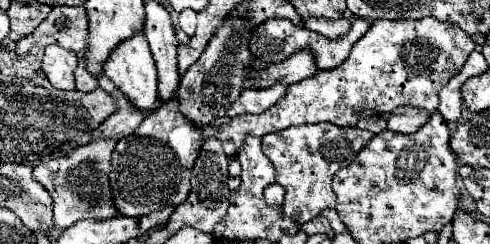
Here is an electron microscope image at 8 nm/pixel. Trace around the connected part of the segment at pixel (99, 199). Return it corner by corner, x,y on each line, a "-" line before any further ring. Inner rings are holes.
94,143
94,147
86,145
76,151
72,151
66,157
50,159
38,167
32,169
34,181
38,181
54,199
54,225
56,227
70,227
78,219
112,219
118,217
114,211
114,203
110,203
110,183
108,183
108,171
110,171
110,155
114,151
116,143

